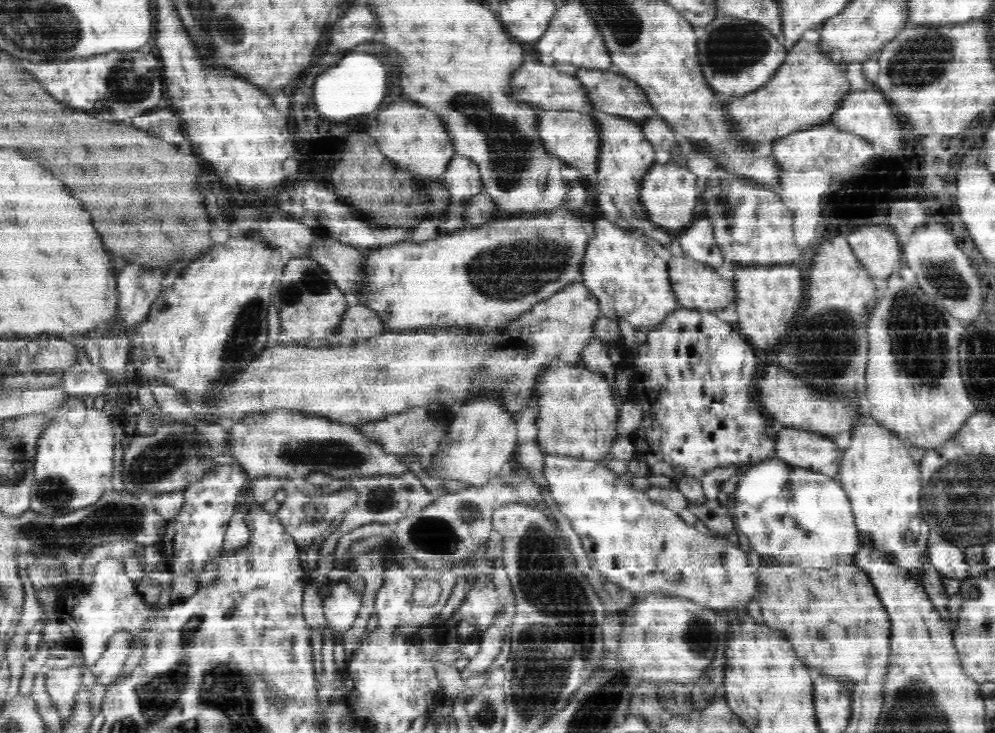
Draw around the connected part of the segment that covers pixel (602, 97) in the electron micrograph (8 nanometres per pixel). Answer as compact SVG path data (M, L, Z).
M578 70L596 110L634 121L641 127L658 116L644 89L628 76L604 70Z

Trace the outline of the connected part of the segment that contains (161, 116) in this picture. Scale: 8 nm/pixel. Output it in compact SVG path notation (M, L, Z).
M152 110L134 120L136 128L146 130L148 134L160 136L172 144L182 144L184 132L178 116L172 110Z

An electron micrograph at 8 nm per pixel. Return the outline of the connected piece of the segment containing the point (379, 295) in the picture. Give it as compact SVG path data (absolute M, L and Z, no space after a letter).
M560 206L554 210L542 210L542 212L530 212L524 218L508 218L504 222L492 222L486 228L476 228L476 230L464 230L464 232L456 232L440 238L436 241L429 241L423 244L401 243L395 246L383 247L382 249L371 250L371 258L369 259L368 269L368 287L369 290L363 293L358 303L364 303L378 314L382 315L388 323L386 330L395 331L407 329L408 327L427 327L438 323L472 323L484 331L493 331L494 327L501 327L508 319L511 319L516 313L526 310L540 300L549 298L552 294L559 292L565 286L576 281L582 281L582 272L585 268L585 257L589 250L589 245L594 238L593 229L588 228L591 224L586 224L586 214L582 208L574 208L574 206Z

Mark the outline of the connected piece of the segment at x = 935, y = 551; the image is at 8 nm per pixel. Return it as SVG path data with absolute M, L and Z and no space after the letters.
M943 541L928 548L928 560L942 574L962 580L962 578L970 576L970 564L966 562L964 552L965 549L958 547L953 542Z

